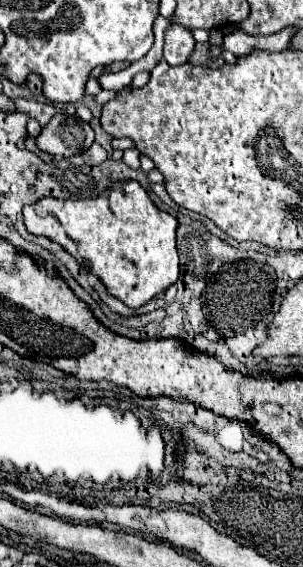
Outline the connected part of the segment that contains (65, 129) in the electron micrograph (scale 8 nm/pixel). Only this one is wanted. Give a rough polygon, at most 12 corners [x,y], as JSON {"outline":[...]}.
{"outline":[[56,114],[38,134],[42,152],[72,158],[94,142],[76,114]]}

